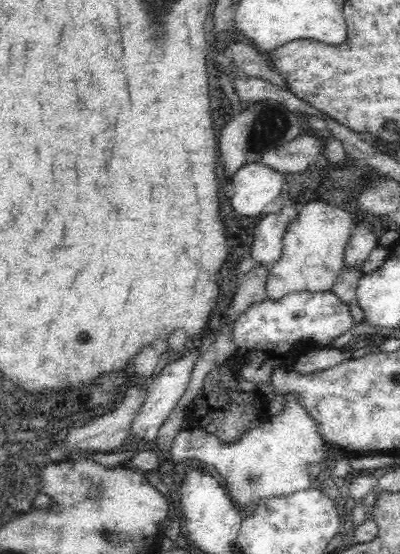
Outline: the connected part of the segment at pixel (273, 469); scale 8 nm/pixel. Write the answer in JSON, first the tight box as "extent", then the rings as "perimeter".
{"extent":[171,381,329,511],"perimeter":[[[270,381],[255,384],[253,389],[265,402],[280,397],[282,409],[250,429],[234,444],[224,444],[216,436],[200,429],[181,429],[171,447],[173,461],[197,459],[211,465],[217,476],[223,477],[222,485],[230,493],[231,502],[244,511],[255,507],[261,499],[291,497],[292,493],[311,489],[314,479],[309,473],[309,466],[326,463],[325,453],[329,449],[320,437],[318,424],[295,395],[280,392]]]}

